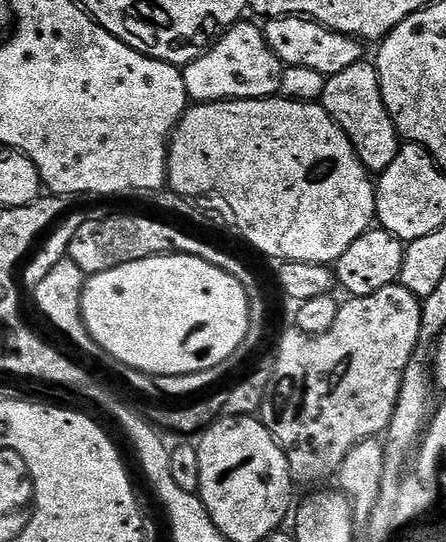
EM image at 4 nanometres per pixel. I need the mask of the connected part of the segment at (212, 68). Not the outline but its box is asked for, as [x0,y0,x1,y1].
[183,22,281,104]

